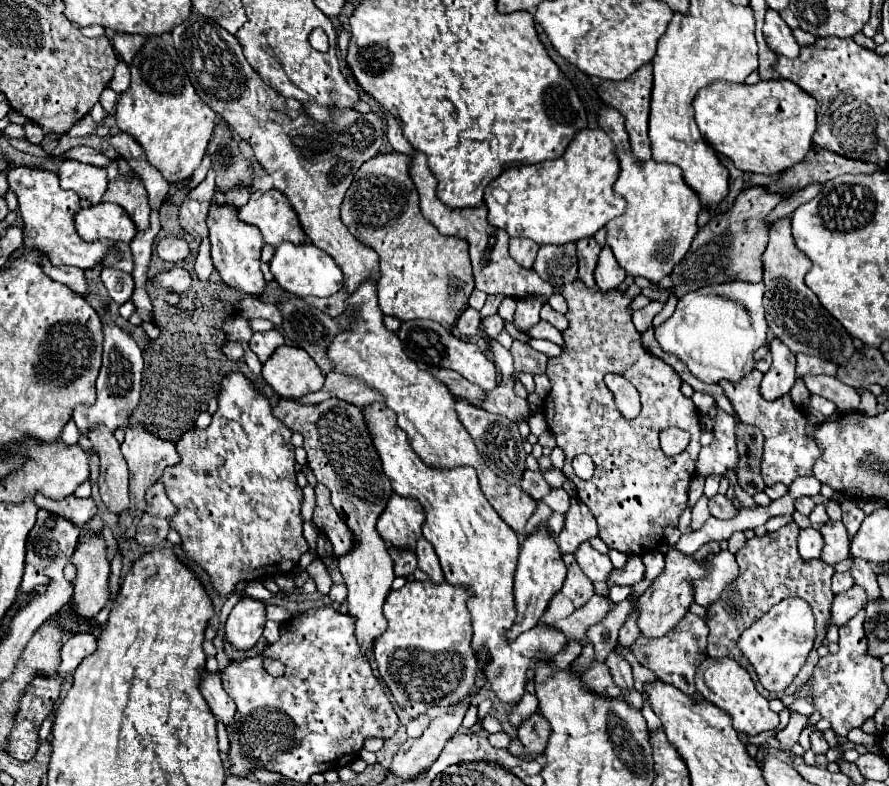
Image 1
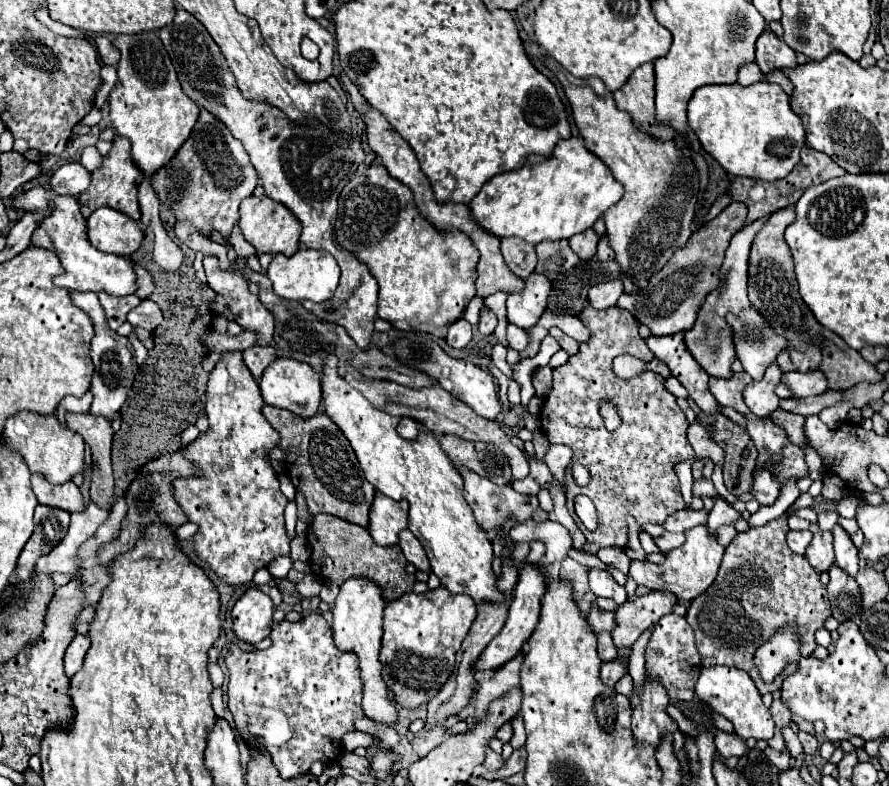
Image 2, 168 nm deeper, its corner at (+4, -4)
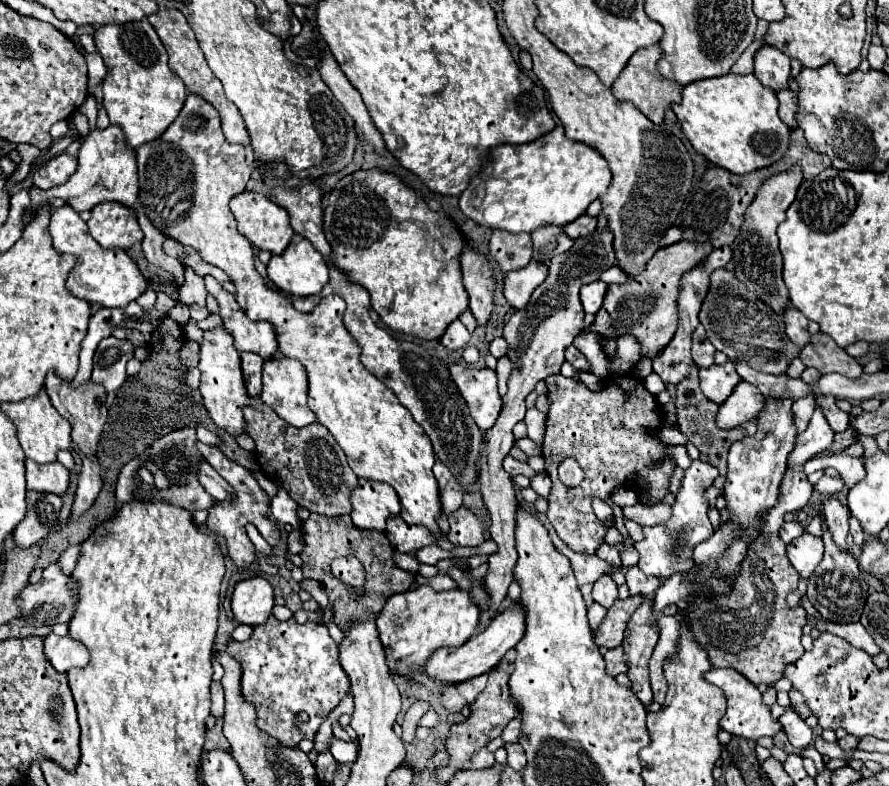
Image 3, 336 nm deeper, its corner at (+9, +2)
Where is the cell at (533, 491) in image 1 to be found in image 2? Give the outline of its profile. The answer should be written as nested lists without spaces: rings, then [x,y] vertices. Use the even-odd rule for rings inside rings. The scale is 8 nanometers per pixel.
[[[525,478],[525,480],[513,480],[511,482],[511,488],[519,494],[537,494],[541,488],[537,482],[533,482],[531,478]]]

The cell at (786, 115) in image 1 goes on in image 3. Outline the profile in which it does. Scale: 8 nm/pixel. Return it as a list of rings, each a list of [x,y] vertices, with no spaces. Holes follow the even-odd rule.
[[[724,74],[684,86],[682,102],[672,104],[684,136],[712,164],[734,174],[748,174],[778,162],[788,150],[790,128],[778,118],[778,98],[754,74]]]

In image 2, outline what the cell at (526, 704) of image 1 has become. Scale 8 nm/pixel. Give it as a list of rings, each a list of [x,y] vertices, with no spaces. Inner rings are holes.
[[[517,714],[517,716],[511,720],[511,726],[513,726],[511,746],[513,746],[513,748],[519,748],[519,746],[523,746],[523,744],[525,744],[525,728],[523,728],[521,714]]]

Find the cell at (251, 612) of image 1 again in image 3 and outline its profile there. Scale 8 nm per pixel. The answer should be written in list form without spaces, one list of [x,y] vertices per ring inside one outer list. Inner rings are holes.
[[[262,576],[248,578],[236,584],[232,592],[234,618],[248,626],[264,624],[274,608],[274,590]]]

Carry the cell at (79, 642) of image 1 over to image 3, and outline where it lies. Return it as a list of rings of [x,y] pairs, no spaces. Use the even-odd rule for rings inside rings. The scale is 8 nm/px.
[[[48,634],[44,638],[44,652],[56,672],[68,672],[70,668],[84,668],[88,664],[88,650],[70,636]]]

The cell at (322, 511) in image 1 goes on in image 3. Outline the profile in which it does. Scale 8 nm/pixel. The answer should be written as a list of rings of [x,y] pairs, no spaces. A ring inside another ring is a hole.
[[[310,514],[310,518],[302,524],[302,536],[304,536],[304,550],[300,558],[304,560],[304,578],[318,580],[320,586],[326,590],[330,604],[334,606],[334,622],[336,626],[346,632],[354,620],[362,620],[368,614],[378,614],[386,600],[394,594],[406,592],[412,586],[414,574],[404,572],[394,566],[392,560],[392,546],[386,540],[384,532],[374,532],[374,530],[360,530],[352,524],[350,516],[338,516],[338,518],[326,518],[318,514]],[[338,556],[356,556],[364,568],[366,568],[366,590],[362,600],[354,600],[352,592],[342,586],[330,572],[330,562]]]

